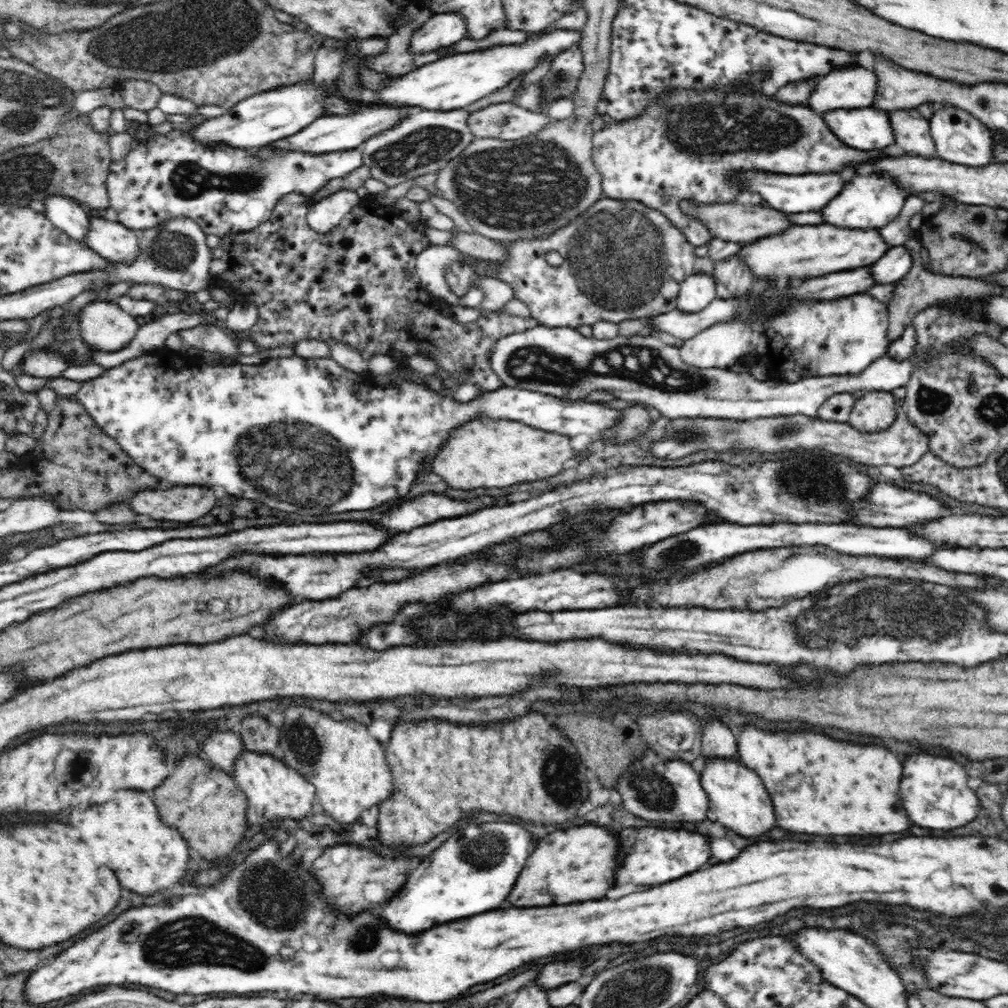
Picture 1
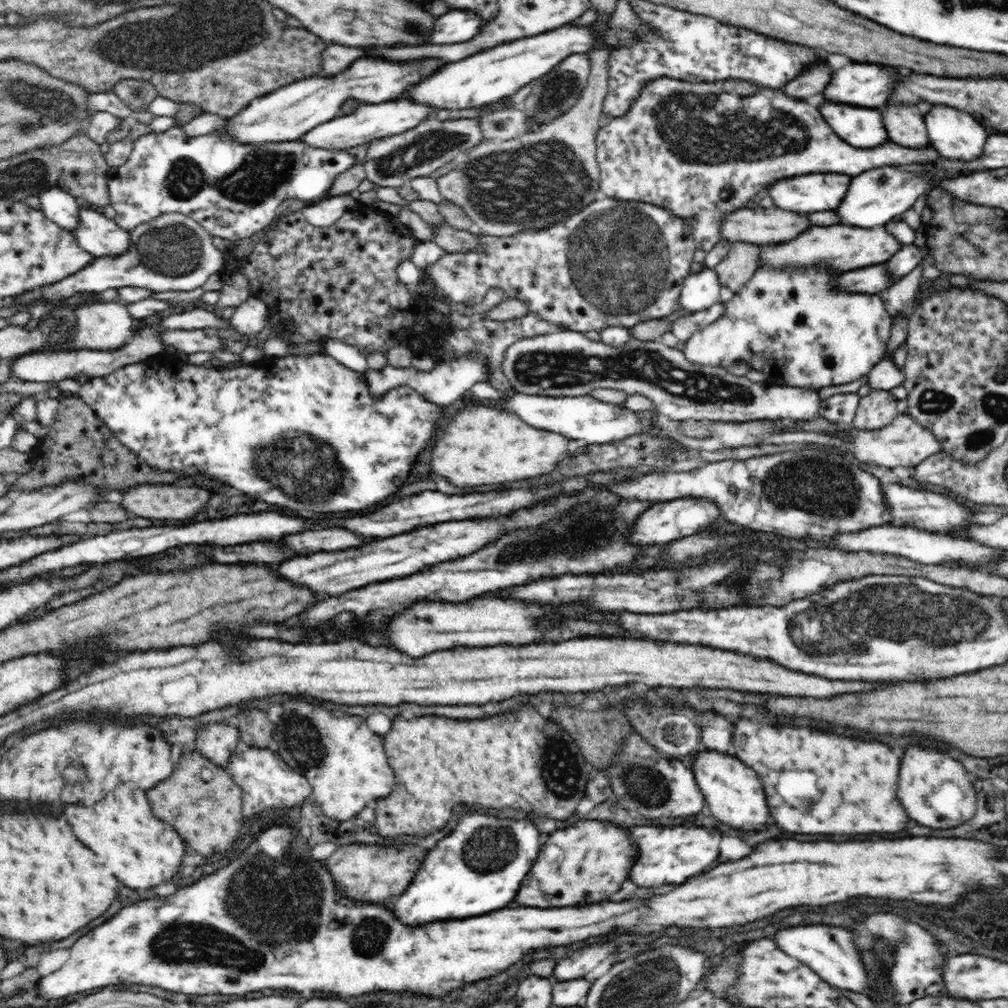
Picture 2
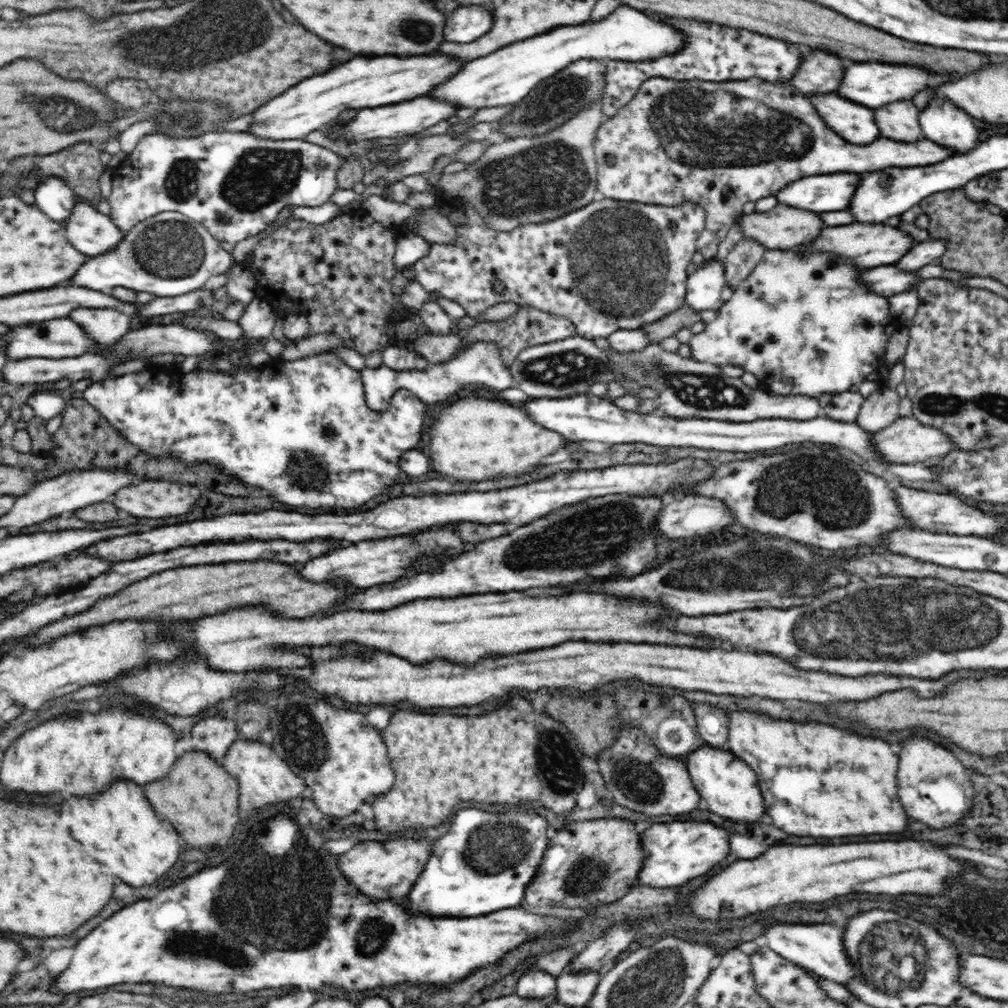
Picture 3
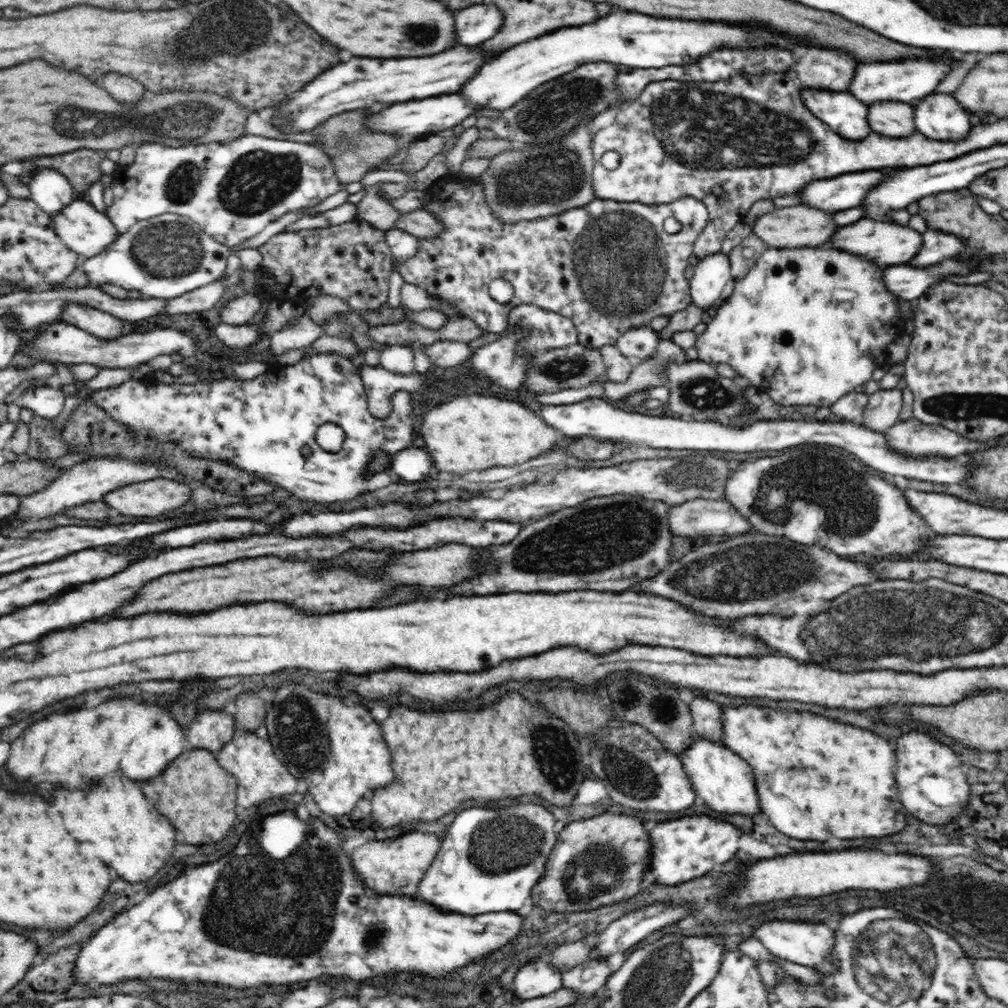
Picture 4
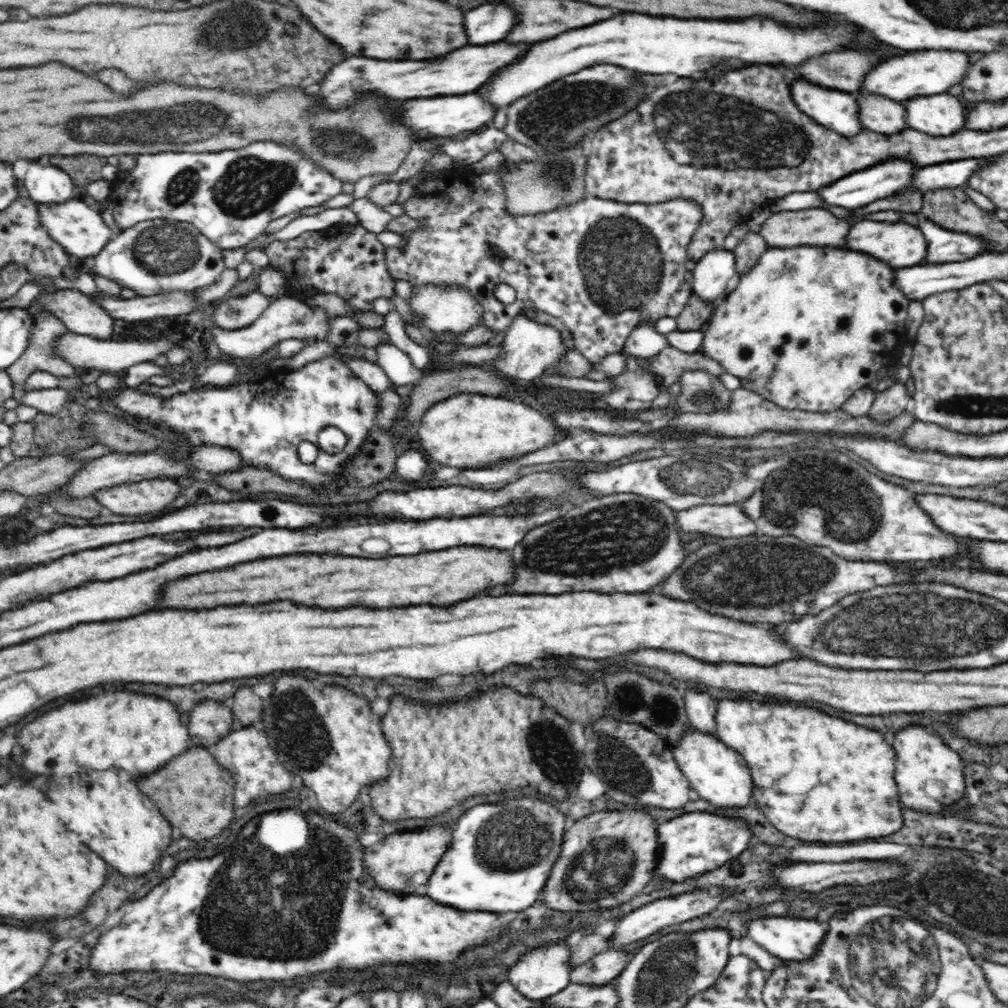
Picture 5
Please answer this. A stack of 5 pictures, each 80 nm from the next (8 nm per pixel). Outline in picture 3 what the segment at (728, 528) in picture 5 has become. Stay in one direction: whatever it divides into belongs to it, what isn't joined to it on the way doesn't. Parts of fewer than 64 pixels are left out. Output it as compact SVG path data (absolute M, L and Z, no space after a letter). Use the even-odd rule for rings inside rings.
M690 494L682 500L666 500L665 505L660 508L657 514L657 520L654 522L654 530L658 535L664 538L690 538L690 536L702 536L710 532L718 532L722 528L730 526L740 528L737 521L733 518L730 509L726 508L726 503L714 497L705 497L704 495Z

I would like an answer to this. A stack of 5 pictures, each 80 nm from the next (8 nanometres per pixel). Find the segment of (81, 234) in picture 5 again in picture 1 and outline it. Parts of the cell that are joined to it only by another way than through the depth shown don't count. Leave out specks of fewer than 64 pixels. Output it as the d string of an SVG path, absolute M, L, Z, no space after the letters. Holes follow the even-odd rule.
M89 216L85 245L112 263L129 263L140 254L137 231L98 216Z

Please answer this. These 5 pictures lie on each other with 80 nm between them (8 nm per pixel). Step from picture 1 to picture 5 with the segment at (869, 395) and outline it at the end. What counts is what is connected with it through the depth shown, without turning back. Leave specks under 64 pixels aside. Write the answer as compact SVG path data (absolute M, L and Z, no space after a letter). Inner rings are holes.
M896 383L883 392L876 393L870 417L876 419L879 423L890 423L901 412L906 411L911 406L912 398L906 390L906 385Z

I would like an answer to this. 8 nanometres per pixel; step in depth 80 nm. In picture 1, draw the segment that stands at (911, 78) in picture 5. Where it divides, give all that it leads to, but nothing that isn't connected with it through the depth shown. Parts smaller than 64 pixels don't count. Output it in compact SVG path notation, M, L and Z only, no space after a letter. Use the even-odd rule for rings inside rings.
M846 66L822 76L814 94L808 96L808 104L818 114L838 108L866 108L874 104L876 84L878 78L872 70Z

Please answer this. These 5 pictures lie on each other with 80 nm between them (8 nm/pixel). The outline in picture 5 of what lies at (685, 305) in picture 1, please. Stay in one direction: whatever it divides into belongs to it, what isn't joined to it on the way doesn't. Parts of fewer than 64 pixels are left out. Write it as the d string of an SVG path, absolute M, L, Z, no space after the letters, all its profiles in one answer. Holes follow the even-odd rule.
M724 248L707 252L693 269L692 292L700 299L716 303L722 299L728 280L736 274L736 257Z

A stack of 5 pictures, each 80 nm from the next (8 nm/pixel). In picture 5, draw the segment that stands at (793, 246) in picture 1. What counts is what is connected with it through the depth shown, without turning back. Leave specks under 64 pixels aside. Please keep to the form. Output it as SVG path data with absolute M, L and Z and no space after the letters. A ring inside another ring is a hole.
M862 220L852 226L846 246L850 250L858 250L870 254L875 259L888 263L888 266L906 268L908 266L922 265L926 260L926 239L919 227L902 224L902 222L872 222Z

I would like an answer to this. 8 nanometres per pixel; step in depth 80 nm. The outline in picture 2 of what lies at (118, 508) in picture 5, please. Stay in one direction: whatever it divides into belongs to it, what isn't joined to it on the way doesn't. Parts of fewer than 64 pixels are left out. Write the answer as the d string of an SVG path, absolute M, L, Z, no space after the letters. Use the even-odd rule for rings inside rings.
M170 484L138 485L122 491L122 505L142 518L192 518L208 502L210 492L202 488L176 488Z

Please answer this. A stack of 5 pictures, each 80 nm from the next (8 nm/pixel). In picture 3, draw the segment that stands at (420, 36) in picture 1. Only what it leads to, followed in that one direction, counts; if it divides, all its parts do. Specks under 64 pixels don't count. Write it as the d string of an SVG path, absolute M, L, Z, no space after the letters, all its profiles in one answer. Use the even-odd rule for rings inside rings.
M480 5L459 6L446 18L446 40L469 44L492 28L492 11Z

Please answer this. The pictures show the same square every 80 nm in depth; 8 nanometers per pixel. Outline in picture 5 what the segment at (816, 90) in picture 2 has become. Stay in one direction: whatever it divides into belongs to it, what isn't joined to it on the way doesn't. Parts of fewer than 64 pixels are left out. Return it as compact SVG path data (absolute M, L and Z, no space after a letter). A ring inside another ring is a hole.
M850 50L814 58L802 64L798 72L802 78L814 84L834 88L840 92L856 92L862 86L866 72L870 72L870 68L874 68L880 62L884 62L884 58L880 58L872 50Z

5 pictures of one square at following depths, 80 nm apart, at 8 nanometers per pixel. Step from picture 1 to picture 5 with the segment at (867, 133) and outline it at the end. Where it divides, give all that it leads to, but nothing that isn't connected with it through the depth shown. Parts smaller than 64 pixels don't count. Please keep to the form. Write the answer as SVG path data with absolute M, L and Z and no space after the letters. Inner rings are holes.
M806 80L790 84L794 104L812 120L838 134L853 137L862 130L858 122L858 104L846 92L828 90Z

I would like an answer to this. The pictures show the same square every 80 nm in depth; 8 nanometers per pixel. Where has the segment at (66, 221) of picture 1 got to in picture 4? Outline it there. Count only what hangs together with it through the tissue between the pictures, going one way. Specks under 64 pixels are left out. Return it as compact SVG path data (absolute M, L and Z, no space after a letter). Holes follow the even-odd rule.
M39 168L33 174L28 184L31 192L29 198L51 217L74 201L72 186L62 173L54 169Z

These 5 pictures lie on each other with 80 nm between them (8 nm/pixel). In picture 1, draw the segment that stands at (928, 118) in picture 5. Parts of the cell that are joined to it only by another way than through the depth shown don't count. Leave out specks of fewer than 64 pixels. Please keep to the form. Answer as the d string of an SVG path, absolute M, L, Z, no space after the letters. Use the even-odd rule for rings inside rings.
M936 106L929 124L938 158L954 164L964 164L967 167L990 164L994 142L993 132L990 132L987 126L967 110L952 106Z

